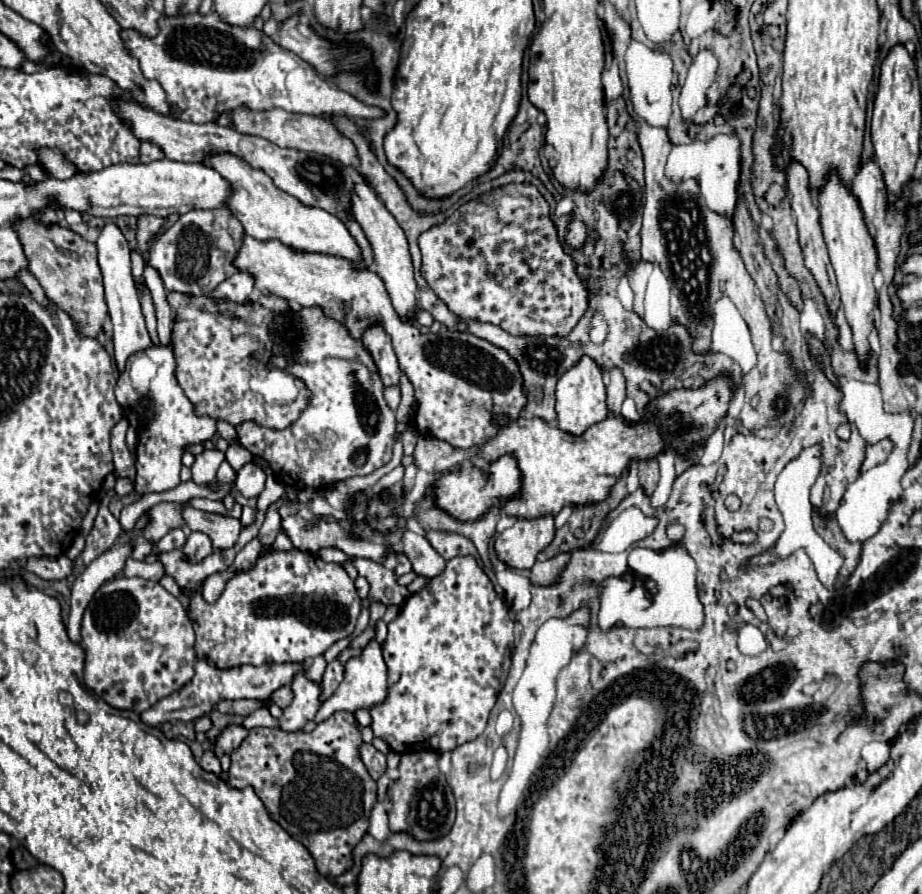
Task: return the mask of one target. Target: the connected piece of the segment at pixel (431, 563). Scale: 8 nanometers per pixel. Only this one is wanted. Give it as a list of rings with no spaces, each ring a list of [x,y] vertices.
[[[406,530],[402,536],[402,544],[402,552],[408,556],[408,560],[412,562],[412,570],[418,576],[434,578],[444,572],[446,560],[430,546],[430,542],[424,536]]]

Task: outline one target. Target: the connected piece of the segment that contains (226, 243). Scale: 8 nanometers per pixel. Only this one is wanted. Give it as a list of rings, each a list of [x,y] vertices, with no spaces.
[[[192,210],[182,214],[166,234],[154,238],[154,232],[158,232],[162,224],[162,218],[140,216],[136,240],[140,250],[148,252],[148,264],[160,274],[168,292],[184,292],[192,296],[208,294],[236,272],[232,260],[242,246],[244,228],[228,210]]]

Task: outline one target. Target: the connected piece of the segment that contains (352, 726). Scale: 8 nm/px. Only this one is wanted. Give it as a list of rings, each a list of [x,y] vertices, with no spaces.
[[[338,712],[338,714],[332,714],[326,722],[320,722],[320,724],[316,726],[316,730],[310,732],[310,734],[306,734],[306,732],[282,732],[282,730],[278,730],[278,728],[252,728],[252,730],[248,732],[248,736],[244,738],[244,742],[238,746],[238,750],[234,750],[234,754],[230,754],[230,758],[232,758],[232,766],[230,766],[230,770],[228,770],[228,780],[230,780],[230,784],[232,784],[234,788],[240,788],[240,790],[242,790],[244,786],[252,786],[254,792],[258,794],[258,798],[264,802],[268,814],[270,814],[292,838],[296,838],[298,842],[302,842],[302,844],[308,848],[308,852],[312,854],[312,858],[314,858],[314,862],[316,862],[318,872],[320,872],[322,876],[326,876],[326,878],[336,878],[336,876],[340,876],[342,872],[350,870],[350,866],[352,866],[352,848],[354,848],[354,846],[362,840],[362,836],[368,832],[368,816],[370,816],[372,806],[376,804],[376,782],[370,778],[370,774],[366,774],[366,768],[364,768],[364,764],[362,764],[362,760],[360,760],[360,756],[358,756],[358,746],[360,746],[360,744],[362,744],[362,738],[360,738],[360,730],[358,730],[358,724],[356,724],[354,714],[350,714],[350,712]]]

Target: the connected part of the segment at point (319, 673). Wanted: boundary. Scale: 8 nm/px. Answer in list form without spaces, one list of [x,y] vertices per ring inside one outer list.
[[[320,655],[312,660],[308,669],[305,672],[305,676],[311,681],[320,682],[325,672],[327,662],[323,655]]]

